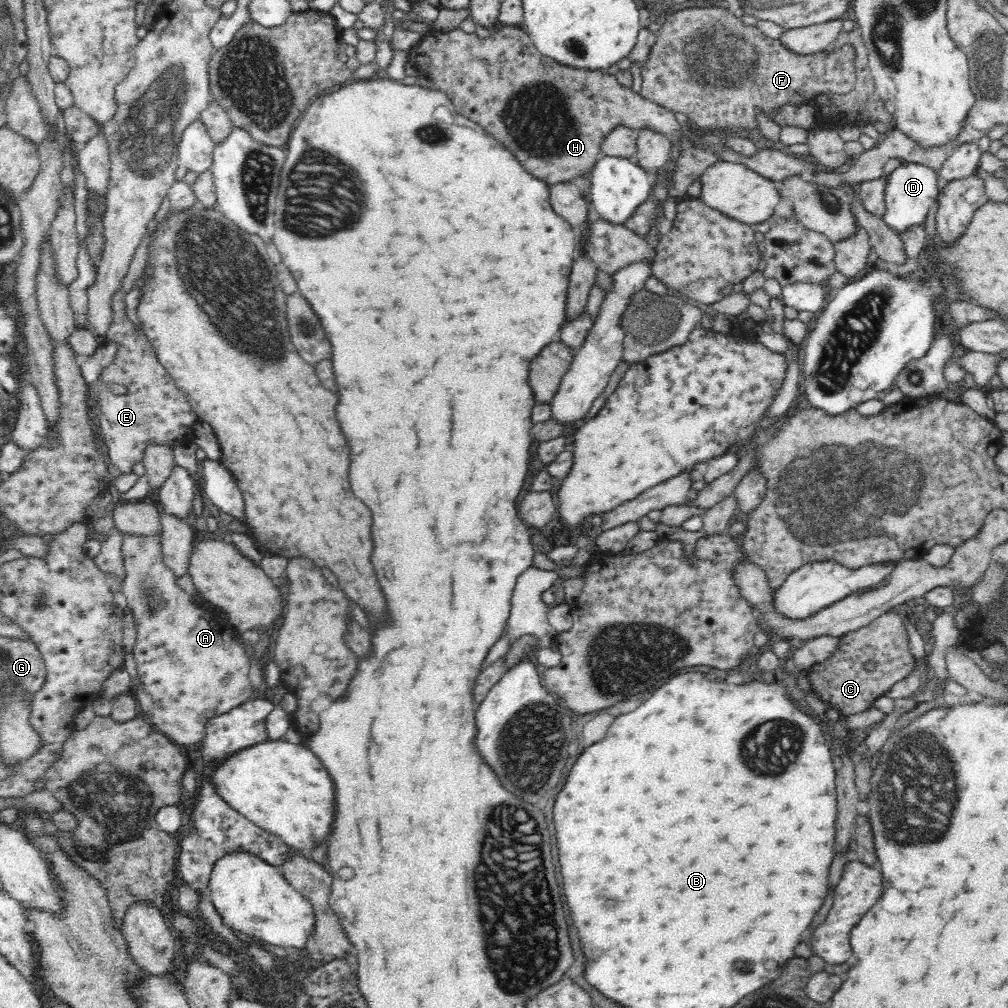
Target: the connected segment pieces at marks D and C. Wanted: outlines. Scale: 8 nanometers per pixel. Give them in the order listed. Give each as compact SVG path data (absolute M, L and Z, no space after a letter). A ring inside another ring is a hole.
M916 161L904 162L896 170L892 170L888 176L884 177L886 214L882 216L882 220L886 221L886 224L898 234L904 234L908 228L916 224L924 224L928 210L934 206L938 196L938 175L939 172L932 166Z
M886 612L868 626L846 633L840 640L839 650L824 662L813 665L808 672L812 688L842 716L868 710L874 701L884 696L895 683L903 680L914 668L914 656L909 650L909 630L897 612ZM868 659L880 662L874 672L863 668Z

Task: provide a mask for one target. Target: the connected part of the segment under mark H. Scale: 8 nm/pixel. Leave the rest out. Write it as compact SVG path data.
M505 24L503 28L490 31L490 36L482 38L474 32L464 32L460 27L450 32L433 29L410 51L410 62L420 74L430 76L434 84L440 86L440 91L448 96L455 112L477 122L496 140L500 140L500 144L514 152L516 160L528 172L534 172L534 178L556 185L589 175L596 156L600 154L604 137L620 125L636 130L650 127L664 133L674 144L675 139L680 138L682 125L674 112L647 100L634 92L632 87L622 86L612 74L604 74L603 70L564 66L543 55L533 46L529 35L522 32L522 26Z

